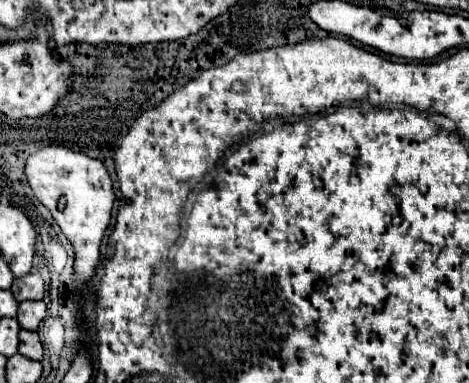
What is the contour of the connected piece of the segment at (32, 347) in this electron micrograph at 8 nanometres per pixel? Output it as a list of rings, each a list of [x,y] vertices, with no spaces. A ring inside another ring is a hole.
[[[26,329],[20,331],[20,349],[18,353],[34,359],[34,361],[42,361],[42,343],[38,339],[38,333],[28,333]]]

